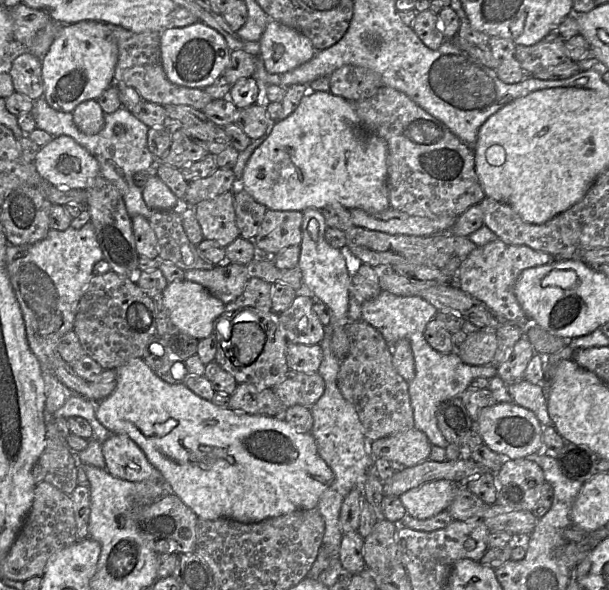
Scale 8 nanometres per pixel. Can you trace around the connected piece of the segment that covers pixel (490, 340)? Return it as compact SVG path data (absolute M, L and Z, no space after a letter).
M481 329L467 334L465 341L457 348L457 355L467 365L492 365L498 348L495 330Z

